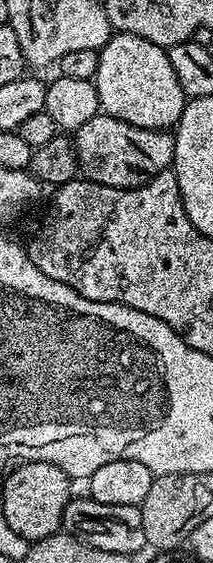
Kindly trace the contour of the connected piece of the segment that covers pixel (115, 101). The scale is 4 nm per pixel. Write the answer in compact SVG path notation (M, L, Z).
M111 34L110 40L98 52L98 68L93 81L98 90L98 106L105 114L116 117L128 125L153 131L173 128L188 102L185 93L180 89L180 81L176 81L176 73L172 70L167 48L152 45L152 41L144 41L144 37L135 35Z

